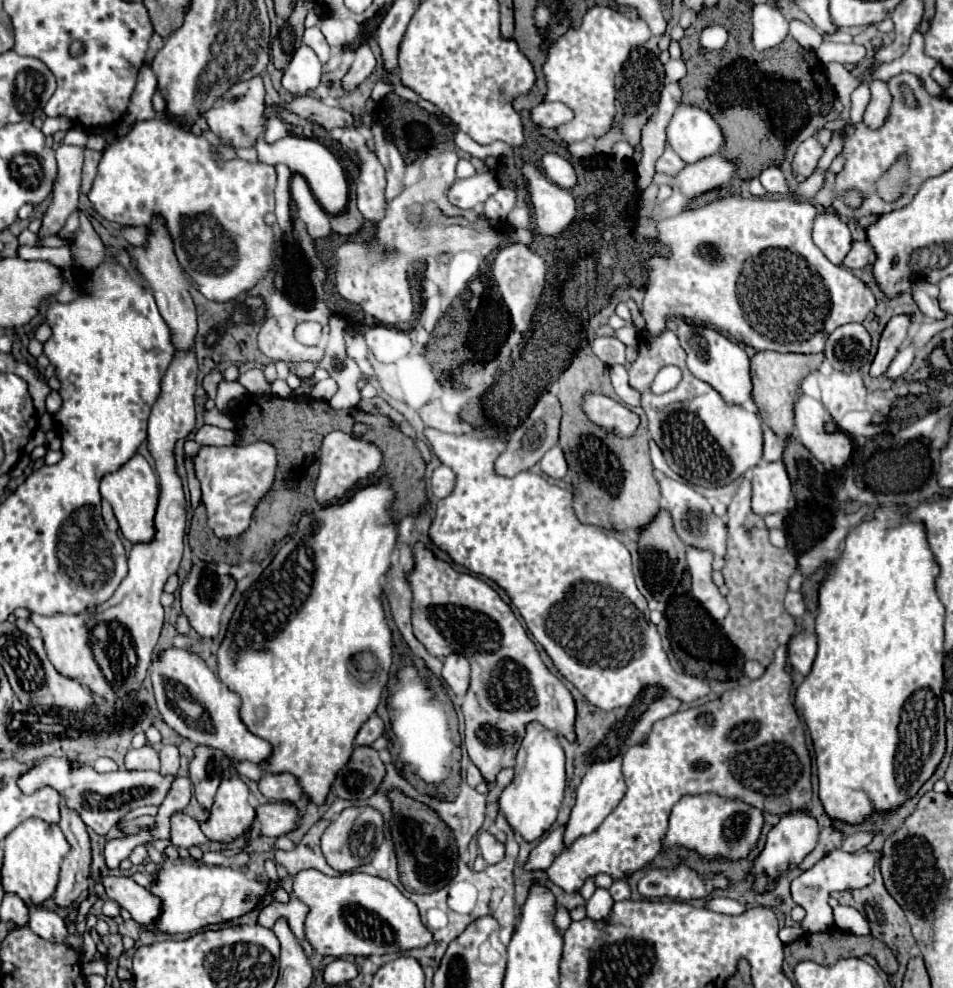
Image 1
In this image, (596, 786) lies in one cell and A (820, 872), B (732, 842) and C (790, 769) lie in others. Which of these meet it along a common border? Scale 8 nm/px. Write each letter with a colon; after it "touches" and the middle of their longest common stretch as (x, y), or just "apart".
A: apart
B: apart
C: touches (613, 808)

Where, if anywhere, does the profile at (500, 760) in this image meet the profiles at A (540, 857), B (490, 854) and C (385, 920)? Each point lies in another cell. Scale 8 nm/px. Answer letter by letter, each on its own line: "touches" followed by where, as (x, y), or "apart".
A: apart
B: apart
C: apart

